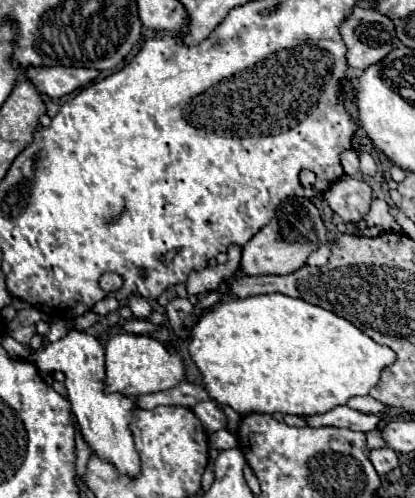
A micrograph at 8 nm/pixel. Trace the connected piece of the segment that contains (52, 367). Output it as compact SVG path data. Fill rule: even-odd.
M68 323L68 327L70 331L66 337L33 352L30 361L34 361L41 372L51 374L62 371L66 375L64 383L68 389L68 401L80 423L82 437L92 449L92 453L112 463L122 475L136 479L140 475L140 455L134 447L130 431L130 419L136 407L134 397L126 397L120 393L118 397L108 397L104 393L104 347L92 335L76 331L72 323Z

